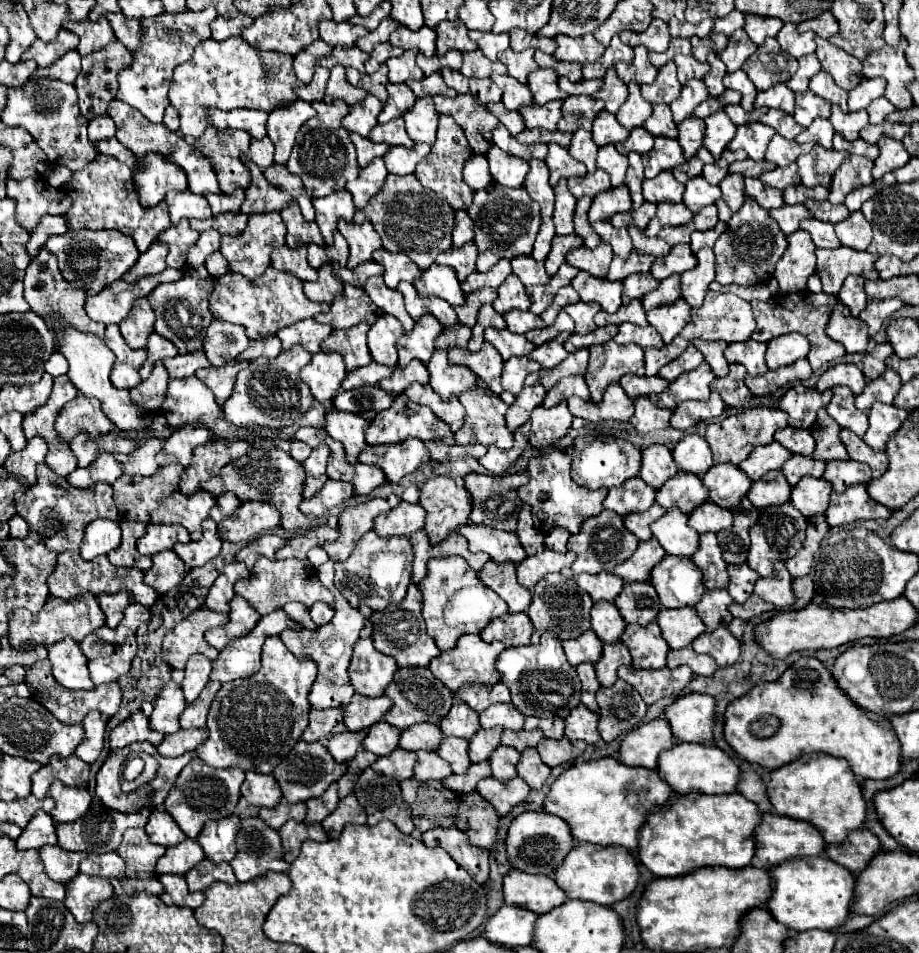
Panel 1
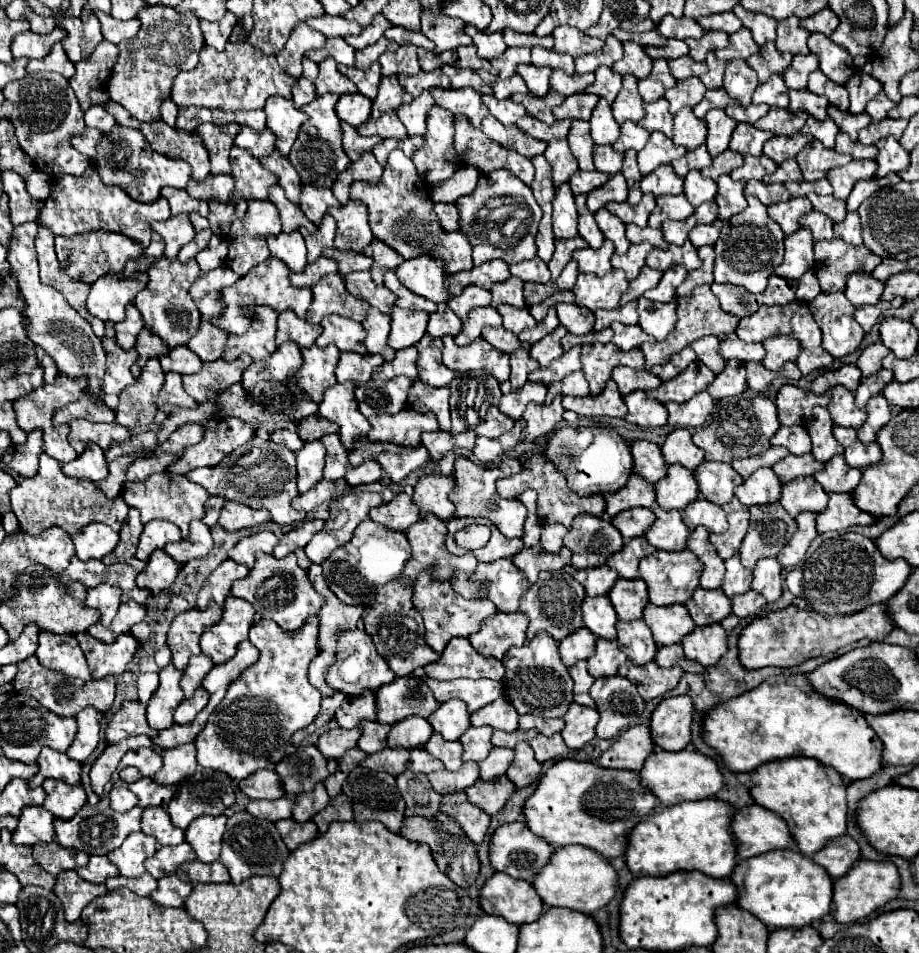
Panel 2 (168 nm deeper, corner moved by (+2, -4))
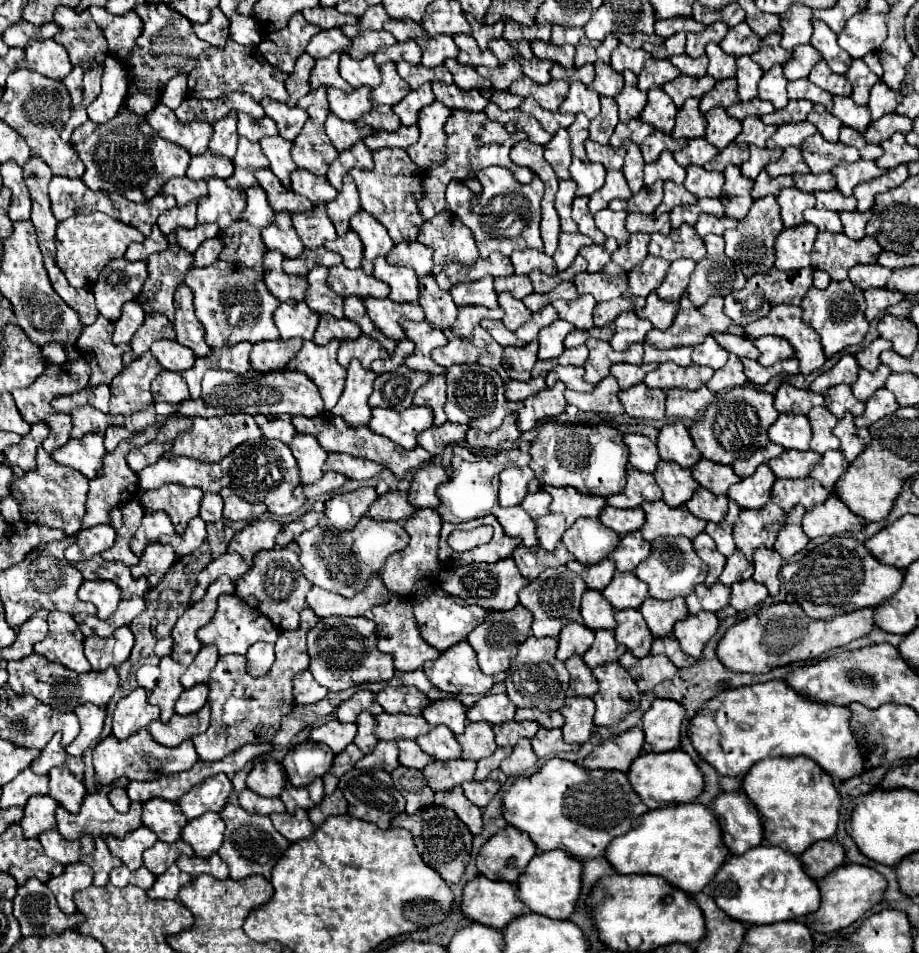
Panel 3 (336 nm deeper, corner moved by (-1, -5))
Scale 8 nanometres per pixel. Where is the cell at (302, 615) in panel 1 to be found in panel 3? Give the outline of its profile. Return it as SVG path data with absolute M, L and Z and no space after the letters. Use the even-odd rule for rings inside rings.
M304 609L304 613L300 613L300 629L292 633L280 631L280 637L276 641L274 667L262 677L252 677L246 669L246 659L240 655L228 655L226 663L224 663L224 657L218 659L208 681L208 687L210 687L208 701L212 705L210 729L206 729L206 733L196 735L192 739L196 753L202 761L208 761L208 763L220 761L248 743L260 745L260 743L272 741L272 737L280 731L282 719L288 713L292 713L292 709L296 707L292 679L294 675L308 669L310 657L306 651L306 635L316 623L318 623L316 613L312 609Z

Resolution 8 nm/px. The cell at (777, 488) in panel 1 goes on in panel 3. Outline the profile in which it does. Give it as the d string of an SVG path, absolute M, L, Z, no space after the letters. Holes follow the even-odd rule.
M760 465L752 477L746 477L728 489L728 497L742 509L762 509L772 499L776 477L768 465Z

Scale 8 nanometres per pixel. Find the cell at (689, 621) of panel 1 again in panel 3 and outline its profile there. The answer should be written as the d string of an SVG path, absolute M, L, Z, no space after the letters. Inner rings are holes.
M648 597L644 605L640 605L640 613L644 615L644 621L654 637L670 635L674 625L688 617L688 609L682 597L670 601L656 601Z

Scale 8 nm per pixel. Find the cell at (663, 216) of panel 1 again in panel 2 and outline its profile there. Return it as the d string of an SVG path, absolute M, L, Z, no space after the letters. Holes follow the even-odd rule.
M685 194L681 196L659 196L657 206L649 216L649 226L659 228L665 220L685 220L695 212Z

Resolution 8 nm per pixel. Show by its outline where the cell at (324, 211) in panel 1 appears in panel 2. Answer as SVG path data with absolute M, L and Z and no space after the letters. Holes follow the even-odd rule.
M303 184L299 206L313 224L319 224L327 208L339 206L339 202L329 188L313 188L313 184Z

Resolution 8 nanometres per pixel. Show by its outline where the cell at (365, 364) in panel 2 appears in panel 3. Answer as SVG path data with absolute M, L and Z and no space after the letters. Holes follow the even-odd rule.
M360 335L360 339L356 339L356 341L342 341L338 351L340 351L342 367L348 367L352 359L358 359L364 369L370 369L372 361L388 357L388 353L384 353L384 349L380 349L380 345L376 345L376 341L368 341L368 337L364 337L364 335Z

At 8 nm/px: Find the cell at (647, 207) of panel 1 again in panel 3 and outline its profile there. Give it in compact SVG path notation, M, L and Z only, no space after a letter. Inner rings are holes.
M658 181L656 185L644 187L638 195L632 195L626 205L630 207L632 213L640 213L640 215L652 215L654 209L660 205L662 201L662 181Z

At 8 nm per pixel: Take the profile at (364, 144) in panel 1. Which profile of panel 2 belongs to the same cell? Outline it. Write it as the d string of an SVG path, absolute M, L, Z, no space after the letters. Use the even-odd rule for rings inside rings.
M341 122L341 132L343 132L343 148L345 154L349 156L351 162L355 162L363 150L371 150L373 146L377 146L381 142L379 136L361 136L353 126Z

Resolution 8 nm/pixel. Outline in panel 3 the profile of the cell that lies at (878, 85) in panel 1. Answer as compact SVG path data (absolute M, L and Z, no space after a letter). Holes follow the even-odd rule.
M854 59L846 79L852 83L852 99L856 105L868 105L868 97L870 97L870 89L876 85L878 77L866 67L866 63L862 59Z

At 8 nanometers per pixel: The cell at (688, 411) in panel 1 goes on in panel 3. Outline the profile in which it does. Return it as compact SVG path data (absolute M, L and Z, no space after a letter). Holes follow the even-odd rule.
M706 387L696 389L696 393L688 393L688 389L680 389L680 391L668 391L666 395L668 395L666 415L674 419L690 419L690 421L696 421L714 397L714 393Z

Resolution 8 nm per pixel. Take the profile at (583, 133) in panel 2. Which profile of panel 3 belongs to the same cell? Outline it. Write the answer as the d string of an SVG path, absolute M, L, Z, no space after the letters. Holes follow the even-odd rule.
M580 113L580 115L576 115L576 121L568 127L570 141L572 141L572 153L580 161L588 161L586 149L584 149L584 141L588 141L588 123L590 123L588 117L584 117Z

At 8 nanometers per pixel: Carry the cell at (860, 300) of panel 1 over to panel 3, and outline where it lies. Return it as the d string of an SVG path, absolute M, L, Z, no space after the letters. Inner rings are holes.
M856 265L848 271L848 279L862 291L866 289L884 289L886 281L890 277L890 269L884 269L882 265Z

